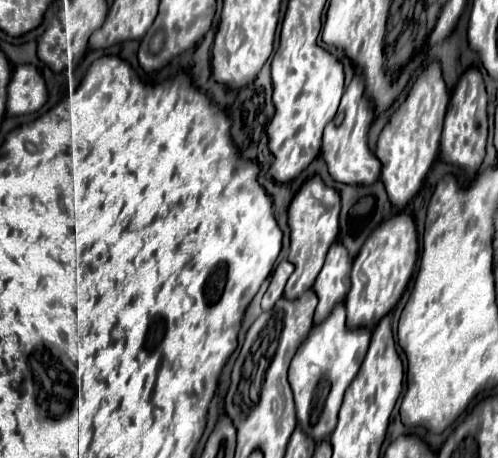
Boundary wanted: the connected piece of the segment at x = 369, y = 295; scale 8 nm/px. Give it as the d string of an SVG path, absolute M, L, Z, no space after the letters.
M399 211L397 215L381 221L371 231L351 269L351 289L345 297L349 327L373 329L379 323L379 317L395 307L413 275L417 249L417 229L407 211Z

